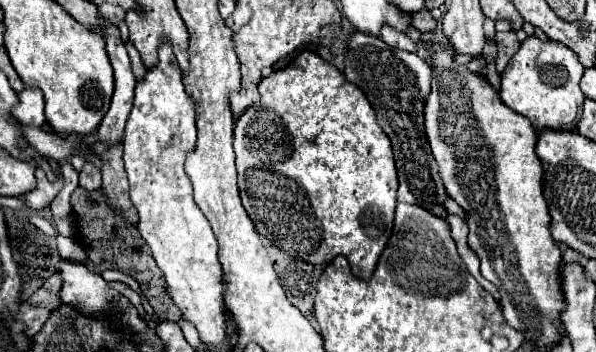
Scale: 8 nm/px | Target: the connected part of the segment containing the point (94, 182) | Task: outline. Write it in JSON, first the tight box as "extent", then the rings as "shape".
{"extent":[80,163,102,191],"shape":[[[84,163],[84,169],[80,171],[80,187],[86,191],[96,191],[102,185],[102,173],[92,165]]]}

